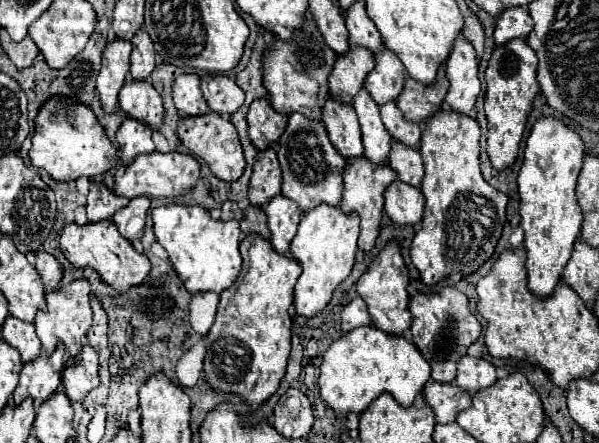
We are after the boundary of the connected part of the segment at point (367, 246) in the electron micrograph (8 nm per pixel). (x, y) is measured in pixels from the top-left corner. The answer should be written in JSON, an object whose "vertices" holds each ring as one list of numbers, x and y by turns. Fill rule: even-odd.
{"vertices":[[365,157,353,159,347,163,345,171,343,171,343,201,341,201,341,209,343,213,357,213,361,219,361,235,359,235,359,249,363,253,369,253,375,247,375,241,379,237,381,231,381,219,383,219,383,191,389,187,389,183,393,183,397,179,395,171,391,171,387,165,373,165,369,163]]}

